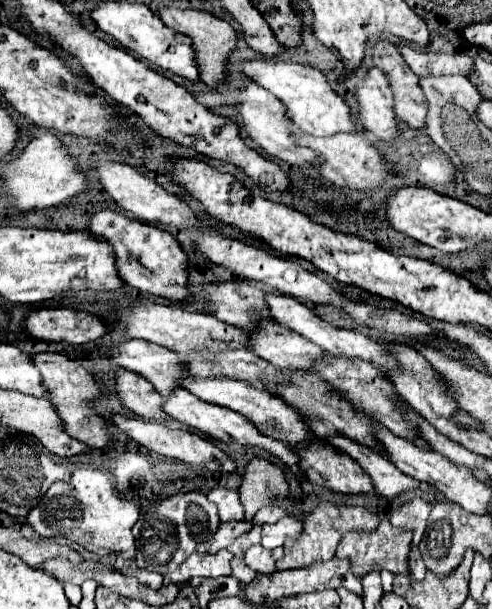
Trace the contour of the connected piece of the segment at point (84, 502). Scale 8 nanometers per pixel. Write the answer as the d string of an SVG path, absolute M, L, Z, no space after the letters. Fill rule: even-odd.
M81 467L71 475L69 485L73 489L59 491L57 497L55 491L47 491L47 495L39 501L39 507L33 507L33 511L27 515L27 523L41 537L65 537L101 557L107 553L121 553L127 559L133 557L135 543L131 529L139 519L139 505L115 495L115 485L101 469Z

